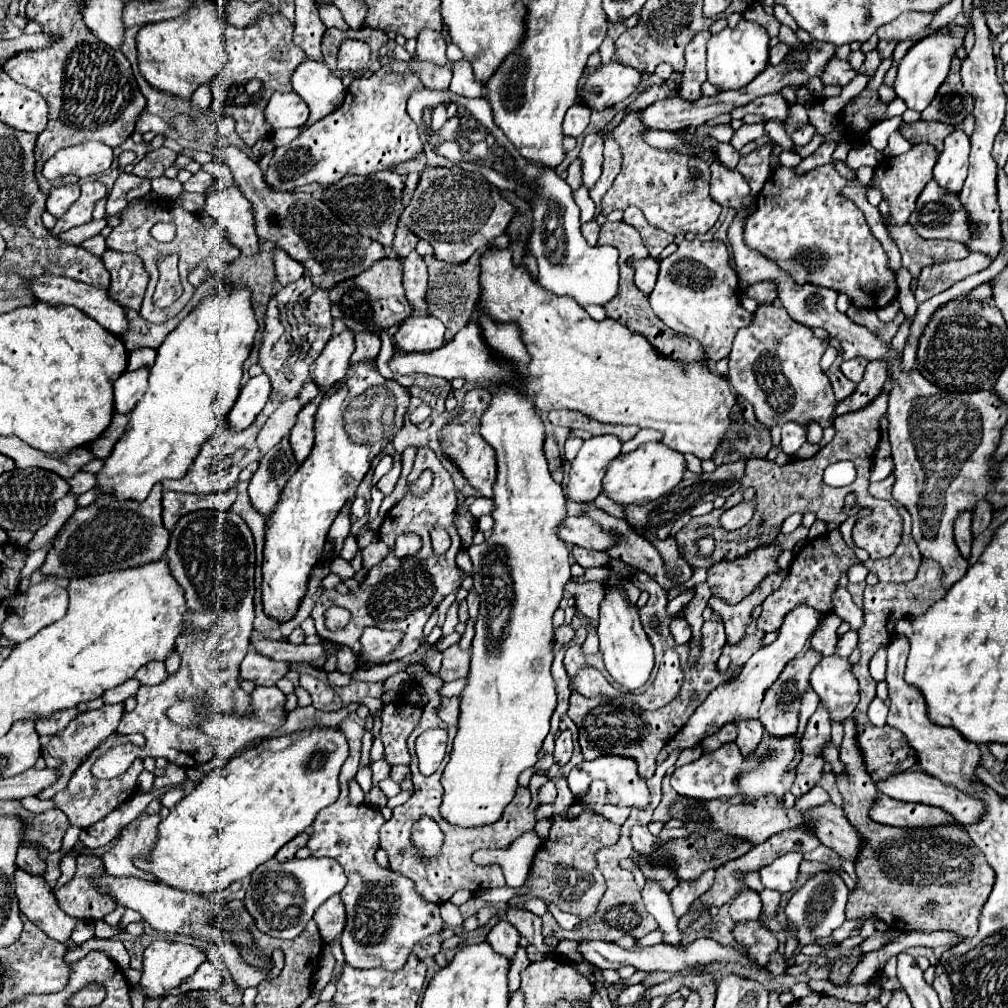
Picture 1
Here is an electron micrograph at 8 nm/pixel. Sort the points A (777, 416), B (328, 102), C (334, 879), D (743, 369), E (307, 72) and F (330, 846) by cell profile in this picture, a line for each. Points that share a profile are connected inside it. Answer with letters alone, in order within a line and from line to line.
A D
B E
C
F

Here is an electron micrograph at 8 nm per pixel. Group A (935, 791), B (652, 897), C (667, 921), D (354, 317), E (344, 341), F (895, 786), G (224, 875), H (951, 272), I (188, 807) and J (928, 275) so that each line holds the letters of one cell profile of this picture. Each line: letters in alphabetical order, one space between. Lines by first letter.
A F
B C
D
E
G I
H J

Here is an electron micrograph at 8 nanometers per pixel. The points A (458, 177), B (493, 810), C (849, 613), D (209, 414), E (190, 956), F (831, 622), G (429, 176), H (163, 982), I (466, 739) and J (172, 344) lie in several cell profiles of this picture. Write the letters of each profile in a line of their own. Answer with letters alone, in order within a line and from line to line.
A G
B I
C
D J
E H
F

